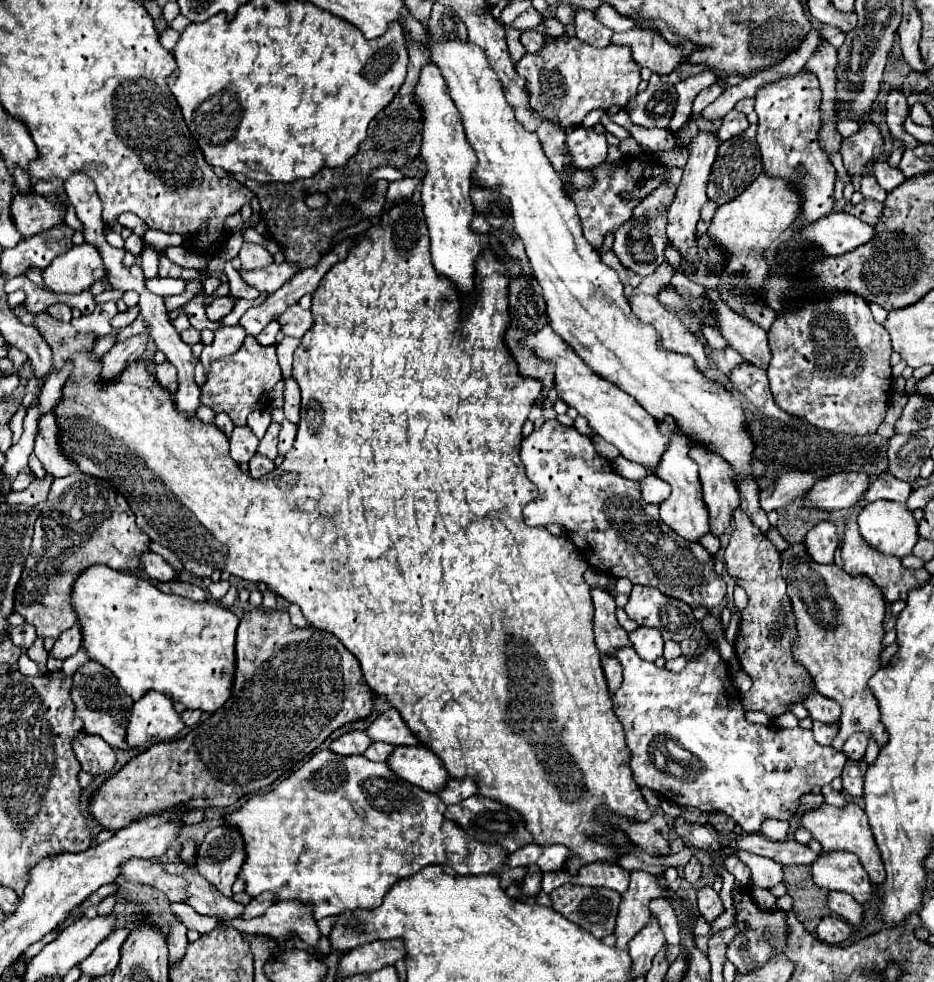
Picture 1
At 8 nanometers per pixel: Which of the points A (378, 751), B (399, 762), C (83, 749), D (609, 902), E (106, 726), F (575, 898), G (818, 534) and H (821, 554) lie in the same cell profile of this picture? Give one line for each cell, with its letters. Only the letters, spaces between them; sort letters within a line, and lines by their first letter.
A
B
C
D F
E
G H

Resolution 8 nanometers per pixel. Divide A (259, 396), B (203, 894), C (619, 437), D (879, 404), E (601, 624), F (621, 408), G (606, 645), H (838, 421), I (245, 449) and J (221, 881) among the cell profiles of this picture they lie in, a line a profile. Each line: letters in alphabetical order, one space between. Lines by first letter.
A
B
C F
D H
E G
I
J

